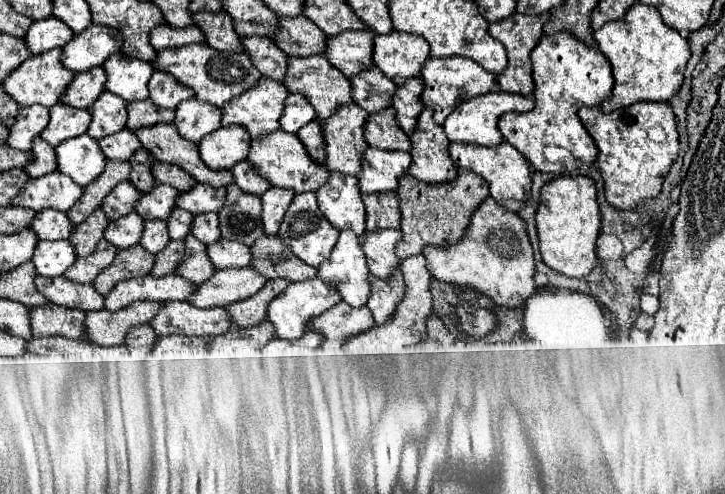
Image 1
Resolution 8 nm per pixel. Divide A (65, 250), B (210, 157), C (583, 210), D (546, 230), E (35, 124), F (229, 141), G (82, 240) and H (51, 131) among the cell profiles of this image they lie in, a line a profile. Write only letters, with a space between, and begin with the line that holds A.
A
B F
C D
E
G
H

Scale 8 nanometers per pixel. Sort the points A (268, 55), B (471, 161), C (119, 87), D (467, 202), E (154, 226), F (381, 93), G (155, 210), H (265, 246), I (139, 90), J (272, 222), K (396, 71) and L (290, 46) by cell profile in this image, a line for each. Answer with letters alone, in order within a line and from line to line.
A
B
C I
D
E
F
G
H
J
K
L

